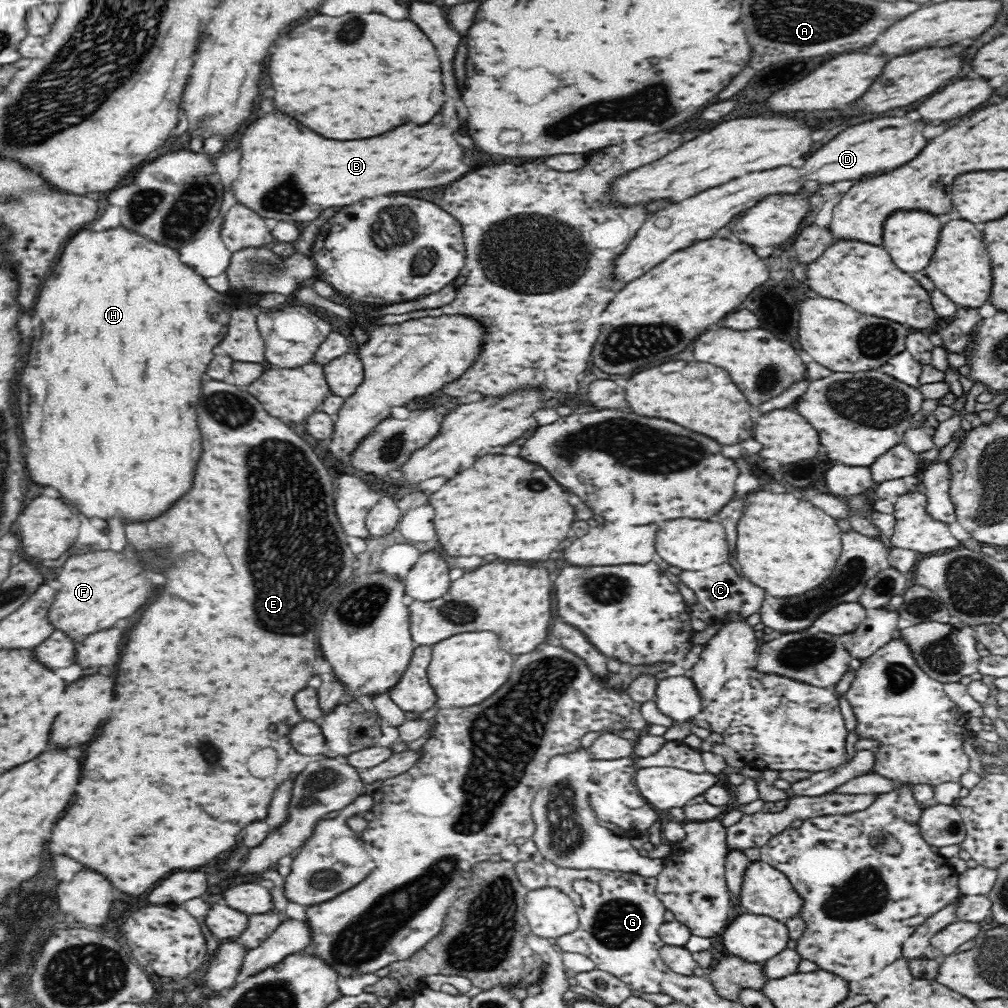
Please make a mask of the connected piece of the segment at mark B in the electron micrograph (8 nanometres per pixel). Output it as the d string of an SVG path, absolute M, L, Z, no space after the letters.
M452 102L444 104L442 116L442 124L404 124L386 132L384 136L366 140L328 140L290 116L266 116L254 122L242 136L242 170L240 176L231 182L233 195L238 203L258 212L258 216L264 219L274 218L277 221L295 223L316 220L320 212L324 208L330 208L332 204L346 206L370 196L386 196L394 192L410 192L450 184L464 176L470 168L462 162L464 150L454 140L454 132L460 130L462 122Z

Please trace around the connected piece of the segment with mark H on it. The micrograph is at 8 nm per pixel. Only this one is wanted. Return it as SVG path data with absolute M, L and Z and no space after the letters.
M84 228L78 232L70 244L66 244L54 272L48 276L42 292L38 296L38 304L34 306L32 324L34 324L34 342L28 354L28 364L20 376L20 426L24 434L24 442L30 448L26 456L26 468L34 482L40 486L54 486L60 490L62 498L76 500L82 508L80 514L92 518L120 518L124 524L130 520L150 520L170 508L182 494L186 494L192 486L194 478L194 462L198 462L202 452L202 438L196 424L196 402L200 398L202 374L212 363L215 355L212 349L219 346L228 332L231 319L231 308L225 304L223 294L204 284L204 277L194 272L180 262L178 250L170 246L156 244L146 240L144 236L136 236L136 232L120 228L110 228L102 234L94 234L92 230Z

